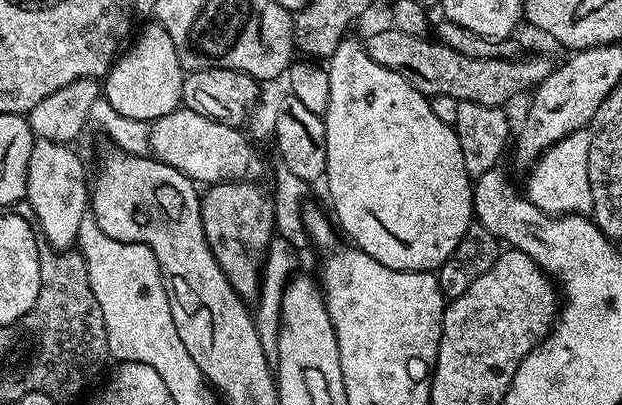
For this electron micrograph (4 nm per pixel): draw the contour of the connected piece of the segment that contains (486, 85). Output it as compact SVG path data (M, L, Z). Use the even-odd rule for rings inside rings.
M395 27L387 28L370 34L368 41L363 42L364 49L370 59L374 59L374 63L382 63L382 67L402 75L402 79L406 79L410 87L429 99L434 95L450 95L450 99L458 102L504 107L511 97L535 90L554 68L554 61L548 57L470 59L470 55L458 55L458 51L427 36L406 35L406 31L398 31Z

